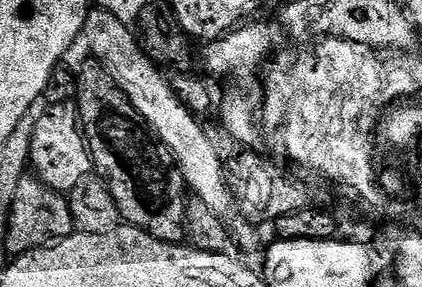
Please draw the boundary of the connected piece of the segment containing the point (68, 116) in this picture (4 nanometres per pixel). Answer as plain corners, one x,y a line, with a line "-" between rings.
74,103
44,107
37,130
33,130
29,168
45,186
64,194
70,194
81,178
92,175
91,154
87,151
87,138
79,122
79,109

